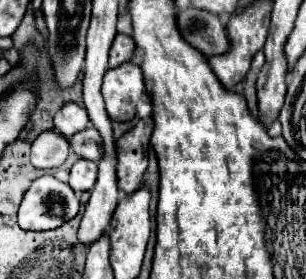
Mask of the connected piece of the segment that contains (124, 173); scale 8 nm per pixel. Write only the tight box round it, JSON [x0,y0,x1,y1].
[116,115,154,191]

